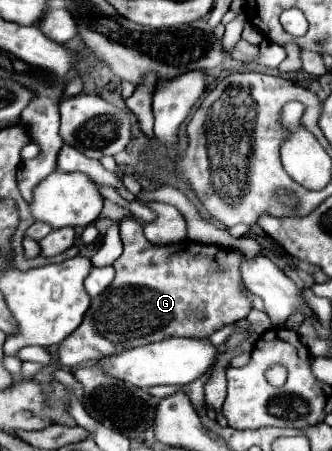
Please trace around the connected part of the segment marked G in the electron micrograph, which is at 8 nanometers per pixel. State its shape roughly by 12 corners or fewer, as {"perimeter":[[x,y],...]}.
{"perimeter":[[122,218],[116,278],[58,346],[74,368],[252,310],[238,252],[152,244]]}

